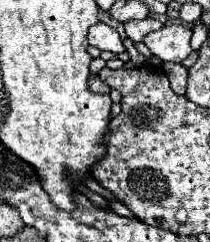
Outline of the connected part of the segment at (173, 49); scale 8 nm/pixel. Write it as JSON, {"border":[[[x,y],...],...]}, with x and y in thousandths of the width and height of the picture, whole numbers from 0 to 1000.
{"border":[[[805,103],[757,128],[710,136],[681,178],[719,202],[738,236],[767,252],[824,252],[824,260],[871,260],[900,219],[910,219],[910,145],[919,128],[871,103]]]}

